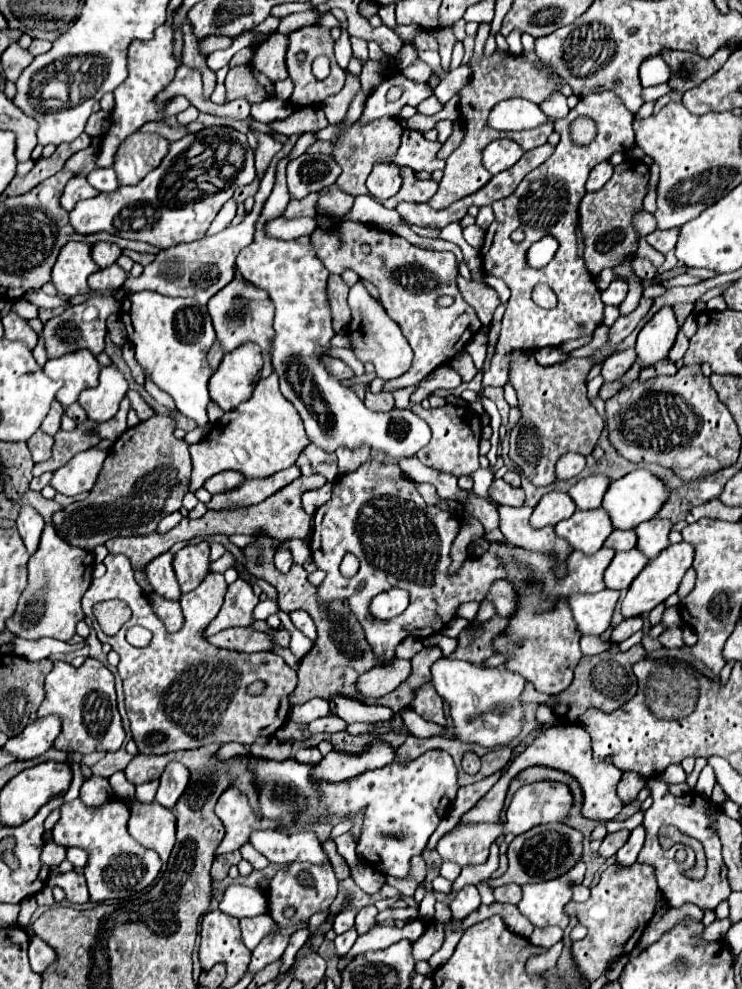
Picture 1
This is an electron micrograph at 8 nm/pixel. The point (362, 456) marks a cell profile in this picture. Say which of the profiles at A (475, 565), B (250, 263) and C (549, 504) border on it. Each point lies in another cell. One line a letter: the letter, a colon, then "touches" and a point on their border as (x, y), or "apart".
A: touches (356, 468)
B: touches (353, 448)
C: apart

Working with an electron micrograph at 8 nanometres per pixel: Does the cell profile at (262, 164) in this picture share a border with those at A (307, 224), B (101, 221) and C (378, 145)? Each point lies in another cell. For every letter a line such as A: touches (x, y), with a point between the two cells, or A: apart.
A: apart
B: touches (254, 162)
C: apart

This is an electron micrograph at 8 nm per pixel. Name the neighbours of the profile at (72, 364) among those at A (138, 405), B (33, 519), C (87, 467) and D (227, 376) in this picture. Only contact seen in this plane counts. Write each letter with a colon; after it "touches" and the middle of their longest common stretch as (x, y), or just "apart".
A: apart
B: apart
C: apart
D: apart

